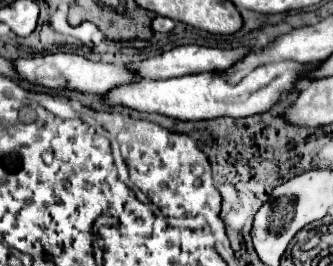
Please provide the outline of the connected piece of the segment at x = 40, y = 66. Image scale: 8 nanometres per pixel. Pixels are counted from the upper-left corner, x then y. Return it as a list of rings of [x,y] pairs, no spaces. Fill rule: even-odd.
[[[46,54],[46,56],[34,56],[34,58],[20,58],[16,60],[16,70],[18,74],[32,82],[32,84],[40,84],[42,88],[48,90],[62,90],[62,88],[70,88],[70,90],[80,90],[80,92],[96,92],[96,94],[106,94],[118,86],[124,84],[136,84],[140,82],[140,74],[132,68],[132,66],[116,66],[116,64],[102,64],[102,62],[92,62],[84,56],[78,54]]]

